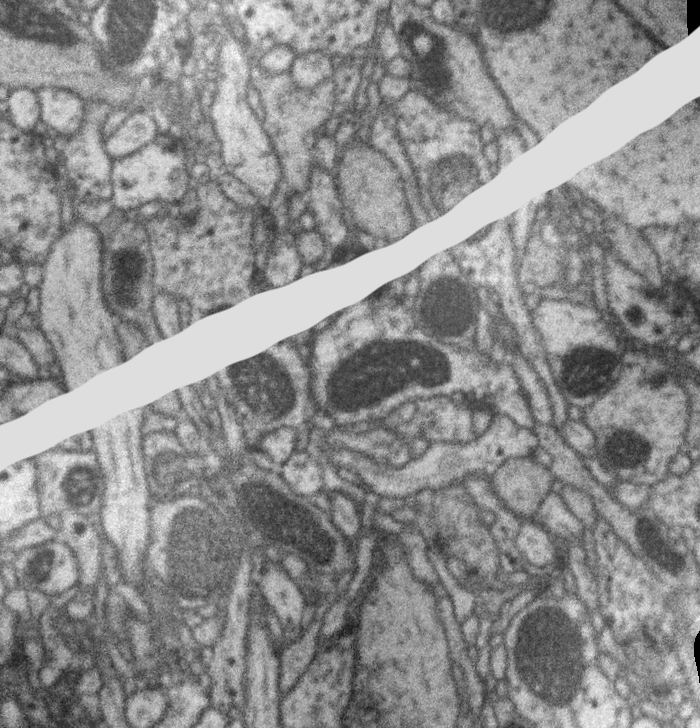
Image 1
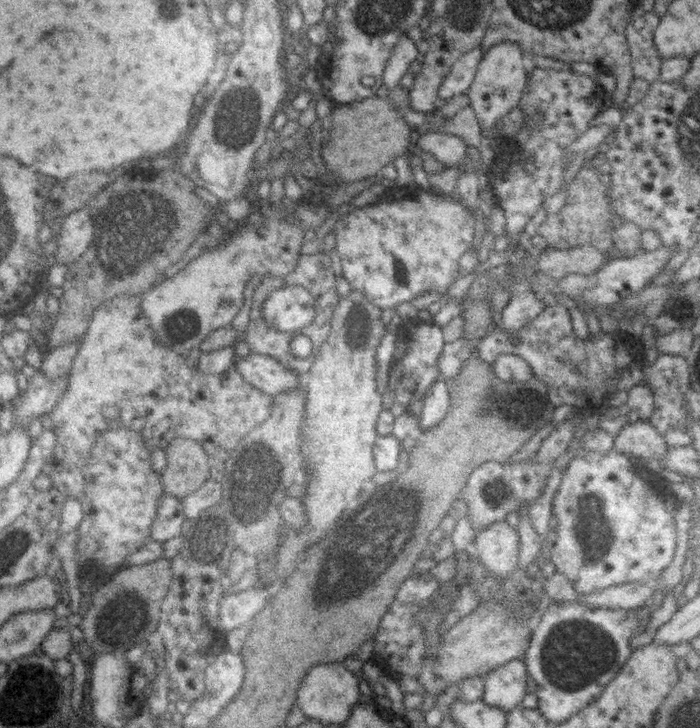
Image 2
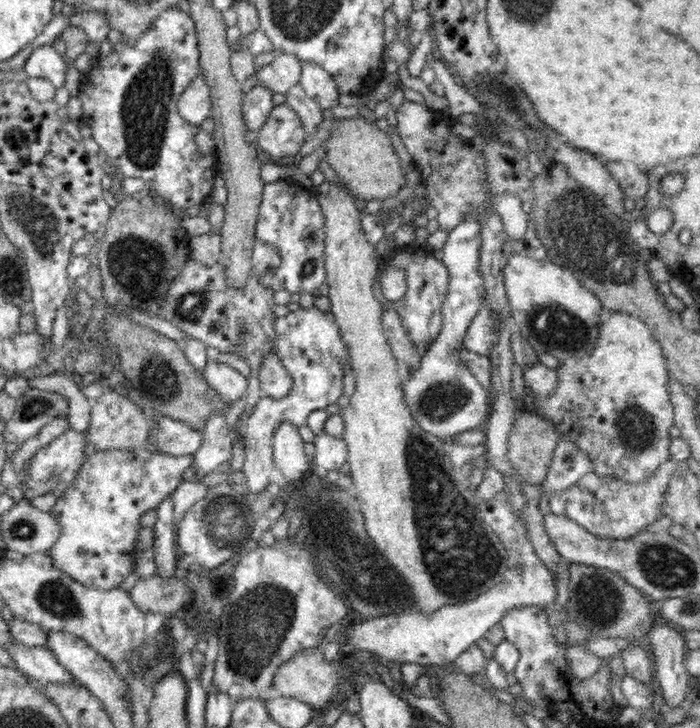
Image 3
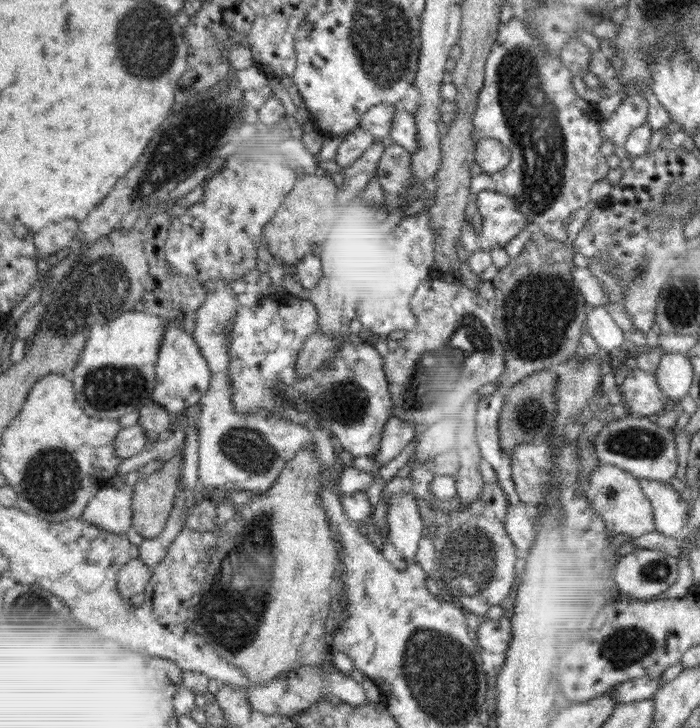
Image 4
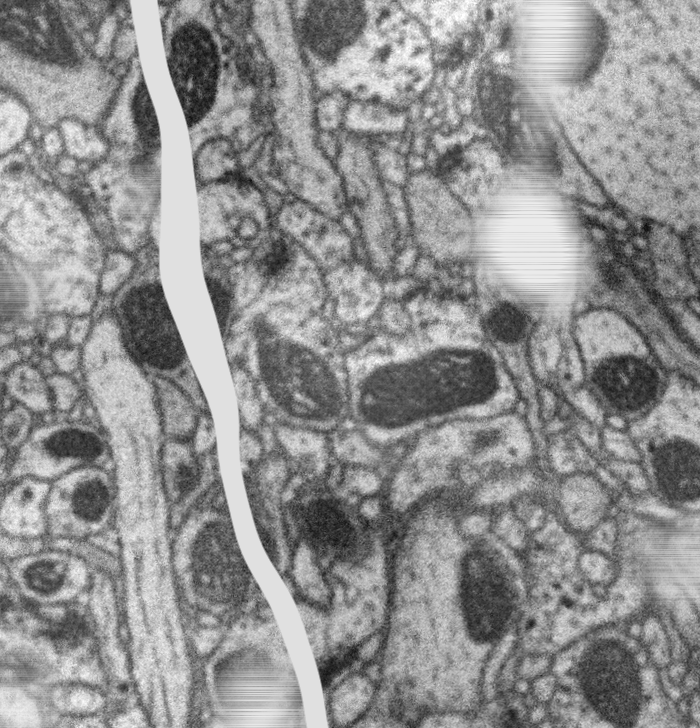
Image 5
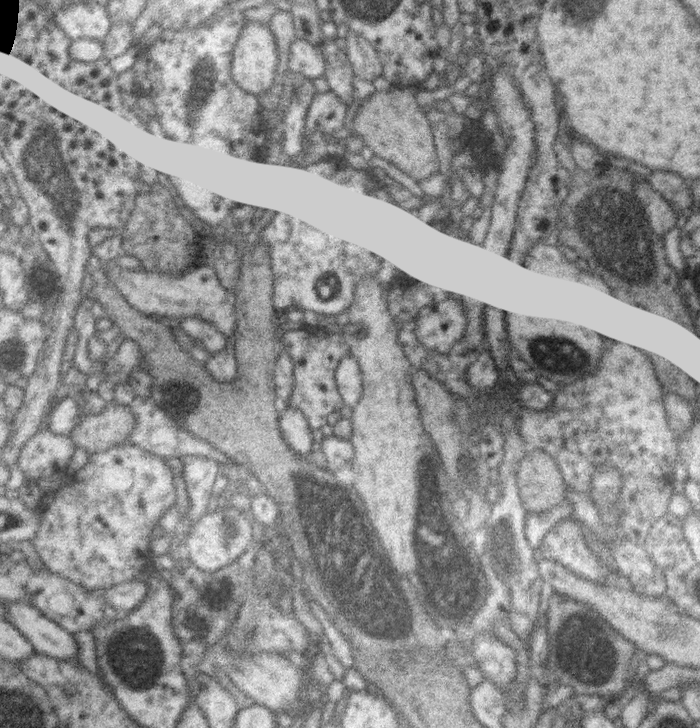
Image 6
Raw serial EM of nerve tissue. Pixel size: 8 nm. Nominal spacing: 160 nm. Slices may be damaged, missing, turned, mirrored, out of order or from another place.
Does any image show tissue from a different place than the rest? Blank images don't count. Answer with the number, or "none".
none

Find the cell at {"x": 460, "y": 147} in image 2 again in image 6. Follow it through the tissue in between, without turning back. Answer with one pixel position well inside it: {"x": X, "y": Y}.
{"x": 326, "y": 114}

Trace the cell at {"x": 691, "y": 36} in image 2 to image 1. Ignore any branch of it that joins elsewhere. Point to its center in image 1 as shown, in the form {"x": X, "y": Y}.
{"x": 61, "y": 109}

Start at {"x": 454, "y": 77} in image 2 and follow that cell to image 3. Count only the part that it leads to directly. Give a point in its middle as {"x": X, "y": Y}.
{"x": 279, "y": 76}

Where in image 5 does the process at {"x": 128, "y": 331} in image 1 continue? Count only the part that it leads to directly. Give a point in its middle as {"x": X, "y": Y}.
{"x": 179, "y": 413}

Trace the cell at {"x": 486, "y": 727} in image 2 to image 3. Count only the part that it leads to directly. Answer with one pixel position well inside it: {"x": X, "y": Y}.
{"x": 295, "y": 716}

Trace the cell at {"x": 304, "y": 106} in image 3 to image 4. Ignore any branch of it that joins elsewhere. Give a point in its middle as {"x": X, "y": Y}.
{"x": 362, "y": 170}

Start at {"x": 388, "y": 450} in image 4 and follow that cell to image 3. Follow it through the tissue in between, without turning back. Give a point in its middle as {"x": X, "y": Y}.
{"x": 276, "y": 381}

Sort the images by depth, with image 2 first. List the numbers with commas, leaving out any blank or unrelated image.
2, 6, 3, 4, 5, 1

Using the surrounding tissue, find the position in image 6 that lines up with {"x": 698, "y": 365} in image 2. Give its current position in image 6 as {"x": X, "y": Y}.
{"x": 23, "y": 357}

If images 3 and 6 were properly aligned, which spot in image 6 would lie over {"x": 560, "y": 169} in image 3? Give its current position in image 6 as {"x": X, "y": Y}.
{"x": 608, "y": 176}

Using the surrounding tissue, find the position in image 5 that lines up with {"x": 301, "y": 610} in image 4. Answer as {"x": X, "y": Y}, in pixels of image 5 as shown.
{"x": 408, "y": 607}

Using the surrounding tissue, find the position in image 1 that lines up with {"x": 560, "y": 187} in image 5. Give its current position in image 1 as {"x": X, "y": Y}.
{"x": 487, "y": 141}

